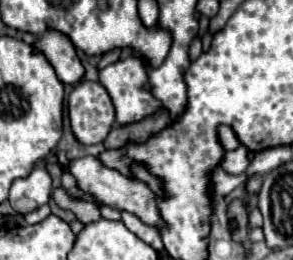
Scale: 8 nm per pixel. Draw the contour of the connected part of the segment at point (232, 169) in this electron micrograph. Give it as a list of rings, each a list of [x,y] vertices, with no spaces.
[[[239,145],[233,151],[225,151],[225,155],[221,159],[221,167],[229,175],[241,175],[241,173],[245,173],[247,167],[249,167],[249,149],[245,145]]]

